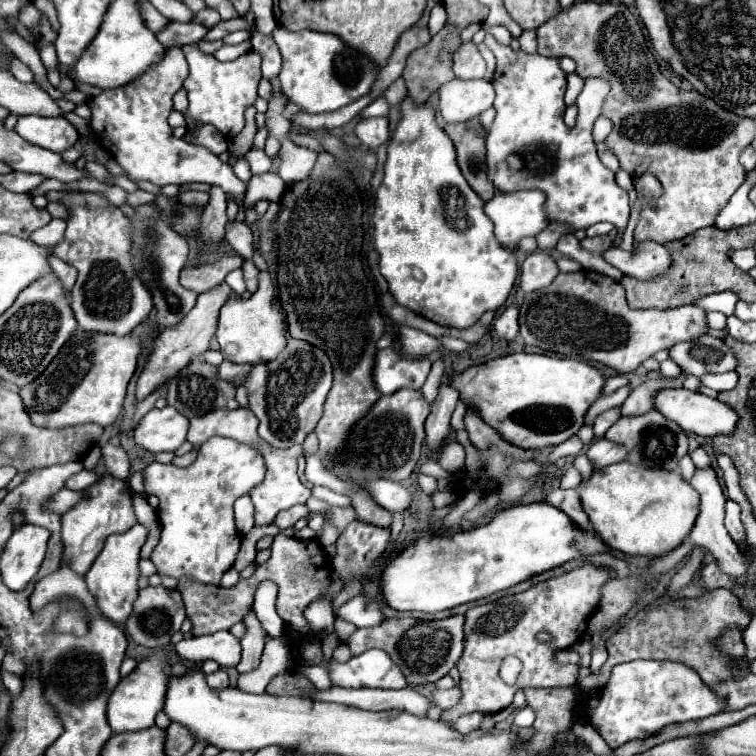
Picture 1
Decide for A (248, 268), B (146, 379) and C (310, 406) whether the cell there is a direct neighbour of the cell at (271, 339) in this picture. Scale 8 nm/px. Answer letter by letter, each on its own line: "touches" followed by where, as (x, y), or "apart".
A: touches (257, 283)
B: touches (218, 315)
C: touches (273, 358)

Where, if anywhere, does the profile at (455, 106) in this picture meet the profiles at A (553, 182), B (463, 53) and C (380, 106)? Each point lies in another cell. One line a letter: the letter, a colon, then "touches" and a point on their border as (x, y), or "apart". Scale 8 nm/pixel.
A: touches (494, 91)
B: touches (469, 79)
C: apart

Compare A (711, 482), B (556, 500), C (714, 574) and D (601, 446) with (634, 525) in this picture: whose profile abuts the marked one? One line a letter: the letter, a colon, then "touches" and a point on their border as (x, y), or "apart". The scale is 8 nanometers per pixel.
A: touches (697, 505)
B: touches (584, 510)
C: apart
D: touches (609, 464)

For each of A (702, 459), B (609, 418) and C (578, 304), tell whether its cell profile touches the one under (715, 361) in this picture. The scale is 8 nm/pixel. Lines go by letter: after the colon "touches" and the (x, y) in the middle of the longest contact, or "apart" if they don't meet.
A: apart
B: apart
C: touches (688, 340)

